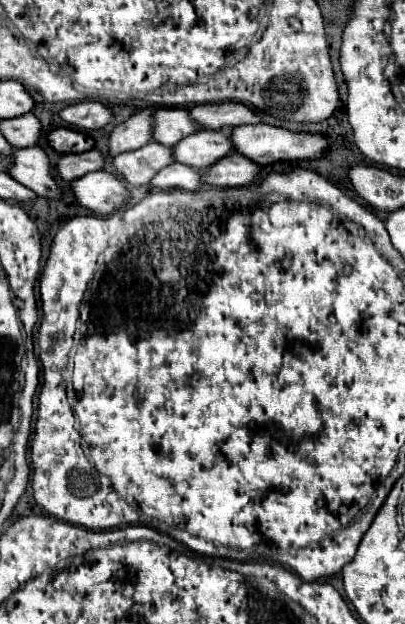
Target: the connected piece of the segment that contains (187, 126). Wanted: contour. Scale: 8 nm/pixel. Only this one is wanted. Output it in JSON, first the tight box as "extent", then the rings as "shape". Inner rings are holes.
{"extent":[153,108,199,146],"shape":[[[159,108],[153,116],[153,140],[165,146],[175,146],[187,134],[199,132],[199,126],[187,118],[189,108]]]}

